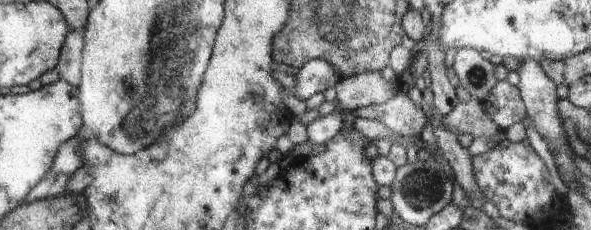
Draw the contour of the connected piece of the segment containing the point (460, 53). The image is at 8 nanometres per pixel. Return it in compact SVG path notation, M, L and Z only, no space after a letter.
M464 48L457 49L452 71L459 78L460 88L466 89L476 101L482 102L498 84L495 67L477 50Z

